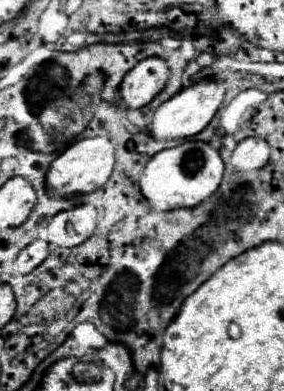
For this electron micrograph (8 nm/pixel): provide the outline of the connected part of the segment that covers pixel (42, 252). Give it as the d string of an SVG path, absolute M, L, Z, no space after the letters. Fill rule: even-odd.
M40 239L32 241L32 243L30 243L28 247L24 247L24 249L18 253L18 257L16 257L16 267L18 267L18 271L20 271L20 273L30 273L30 271L34 271L34 269L48 257L48 253L50 253L50 247L48 247L46 241L40 241Z

